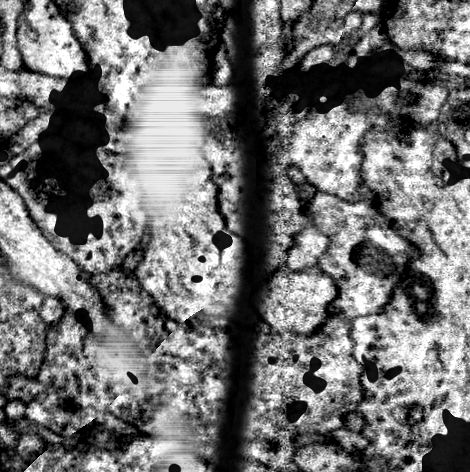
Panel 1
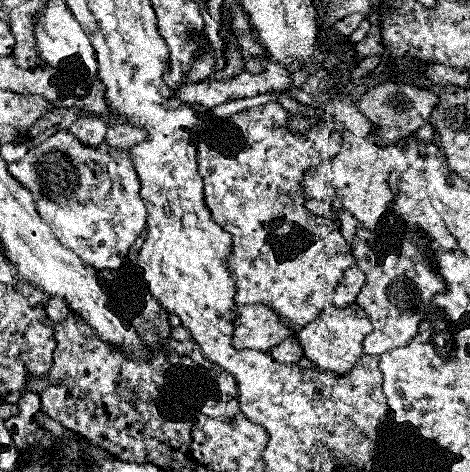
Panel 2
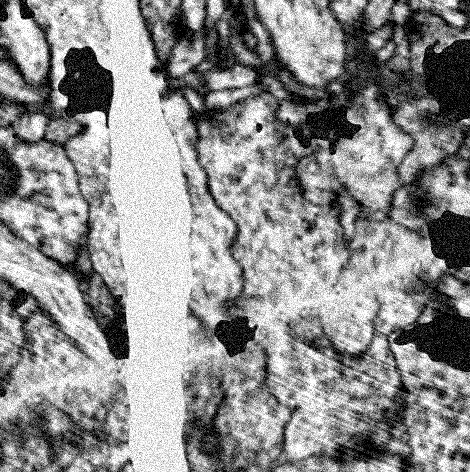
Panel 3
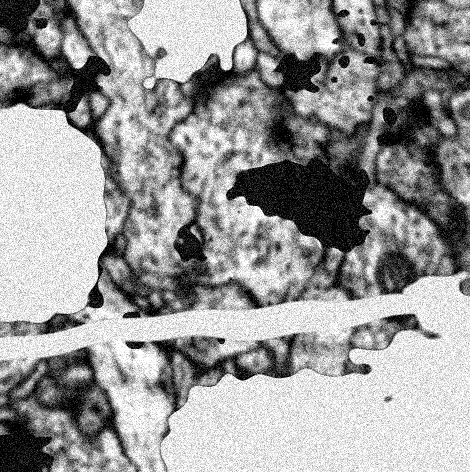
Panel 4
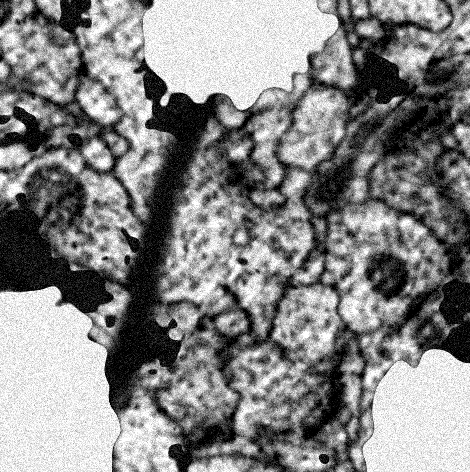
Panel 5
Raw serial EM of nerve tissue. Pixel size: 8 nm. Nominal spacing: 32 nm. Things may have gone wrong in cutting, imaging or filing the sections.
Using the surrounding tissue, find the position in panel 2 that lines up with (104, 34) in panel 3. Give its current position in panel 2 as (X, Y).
(147, 42)

